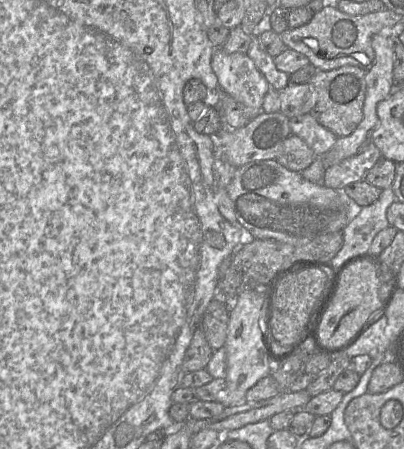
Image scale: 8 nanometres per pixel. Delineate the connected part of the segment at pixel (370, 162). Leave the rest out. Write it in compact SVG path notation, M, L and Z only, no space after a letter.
M370 142L363 152L327 166L322 184L335 190L342 190L348 184L363 180L381 157L379 149Z

